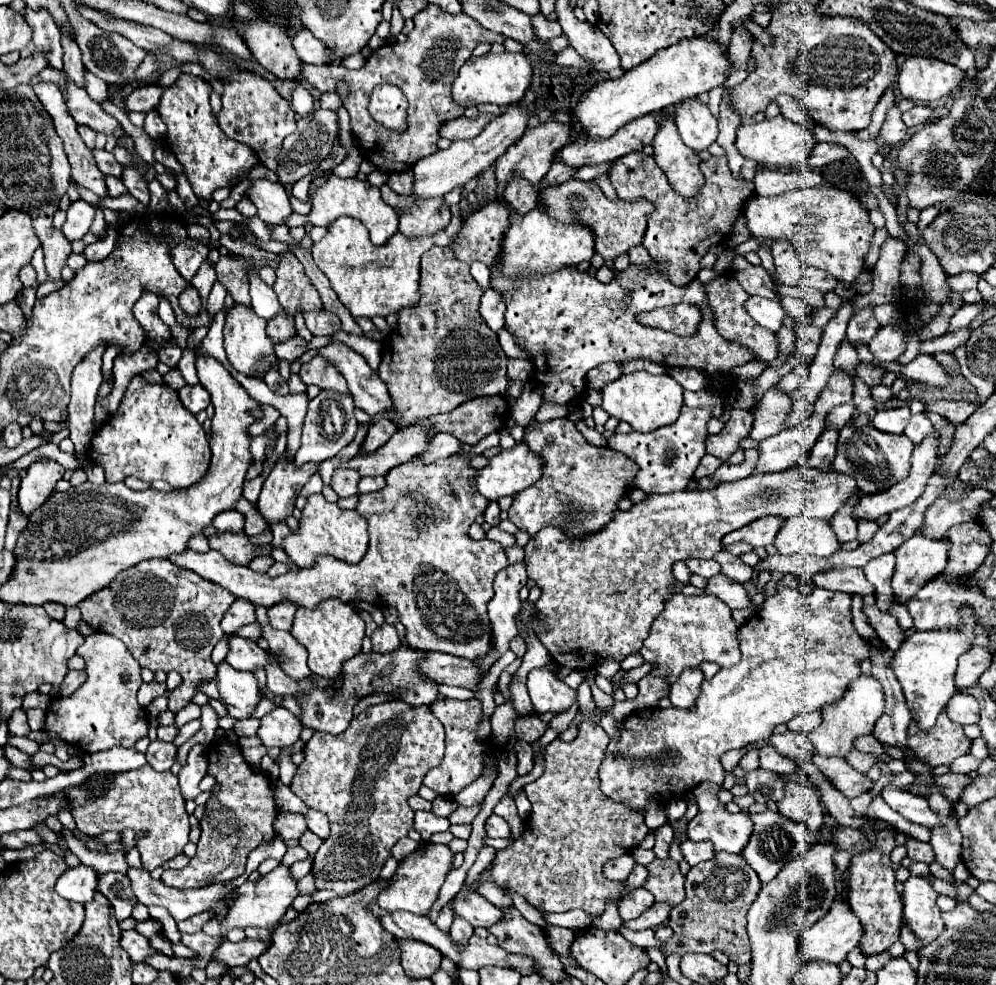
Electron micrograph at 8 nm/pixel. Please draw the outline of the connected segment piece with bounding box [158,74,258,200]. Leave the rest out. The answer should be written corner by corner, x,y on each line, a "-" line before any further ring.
180,74
178,82
170,86
158,104
158,114
168,126
168,146
186,170
186,178
198,198
212,200
216,188
226,188
228,182
242,170
250,170
258,164
254,152
236,140
230,140
220,128
210,108
210,84
192,74

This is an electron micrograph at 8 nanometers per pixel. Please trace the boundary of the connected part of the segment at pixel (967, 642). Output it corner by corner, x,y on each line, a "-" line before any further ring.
962,604
958,614
962,618
960,628
938,628
930,632
914,632
894,654
894,662
892,662
894,674
904,690
912,718
918,720
918,724
924,730
934,726
938,714
944,710
948,700
956,694
954,676
958,668
958,658
972,648
976,614
974,610
970,610
970,604

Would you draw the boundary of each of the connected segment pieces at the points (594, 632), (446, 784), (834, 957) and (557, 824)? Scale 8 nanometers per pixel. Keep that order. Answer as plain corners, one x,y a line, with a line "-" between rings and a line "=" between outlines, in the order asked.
802,464
802,468
790,468
786,472
776,472
776,474
752,474
748,478
736,480
736,482
726,482
720,484
716,488
710,490
682,490
682,492
674,492
674,494
650,494
646,496
642,502
634,504
630,510
618,510
612,520
610,526
606,526
602,532
594,532
594,536
582,536
582,540
570,540
570,536
566,536
566,532
562,532
562,528
542,528
542,532
538,532
538,536
530,538
530,542
524,546
526,548
526,564
528,564
528,578
532,578
536,582
536,586
542,590
540,600
534,604
532,614
536,618
542,620
542,624
534,626
534,632
538,634
538,638
542,640
542,644
546,646
546,650
550,652
552,660
556,666
562,668
570,668
570,670
592,670
594,662
602,662
602,660
614,660
614,662
622,662
628,654
634,654
642,648
642,642
646,640
648,632
650,632
650,624
654,622
654,618
662,612
664,602
674,594
674,576
672,576
672,564
678,560
688,560
688,558
712,558
714,554
720,552
722,548
722,538
732,532
738,530
746,524
750,524
752,520
758,520
762,516
778,516
778,518
794,518
794,516
810,516
810,518
820,518
820,520
830,520
838,508
842,508
842,504
846,504
846,500
858,492
858,486
854,482
852,476
844,476
840,472
824,472
824,470
816,470
810,468
806,464
=
438,698
430,704
432,714
444,724
446,728
446,752
442,764
432,768
424,776
424,786
432,788
440,796
454,796
470,782
474,782
482,774
482,760
486,754
486,744
476,738
476,728
482,720
482,704
480,700
452,700
452,698
=
834,900
826,916
800,936
802,960
828,960
840,964
846,954
860,944
862,926
844,900
=
588,718
580,720
578,736
572,742
554,740
546,746
544,752
544,772
534,782
526,784
526,796
532,804
532,812
524,822
524,832
520,840
514,840
512,846
496,854
492,868
492,878
502,888
510,886
514,892
524,896
532,906
544,912
568,912
572,908
582,908
592,916
600,916
606,906
606,898
620,898
625,881
610,881
604,878
602,866
610,858
618,858
638,848
648,836
648,826
644,824
644,814
626,808
626,804
612,802
600,792
598,768
604,758
606,744
610,742
608,734
600,724
592,724

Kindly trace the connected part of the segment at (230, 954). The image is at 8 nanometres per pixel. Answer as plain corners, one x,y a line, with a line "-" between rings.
270,928
270,940
260,940
260,938
256,938
256,940
252,940
252,938
244,938
242,942
236,942
236,944
232,944
232,942
224,942
218,950
216,950
216,954
214,954
214,960
220,960
220,962
224,962
226,966
246,966
252,958
258,958
262,952
266,952
268,948
270,948
270,944
272,944
272,934
274,934
274,928

